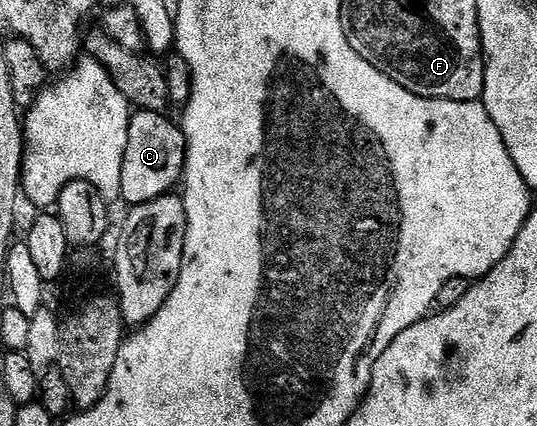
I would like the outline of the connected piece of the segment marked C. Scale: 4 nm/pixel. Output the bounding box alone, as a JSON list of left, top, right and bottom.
[120,110,188,206]

